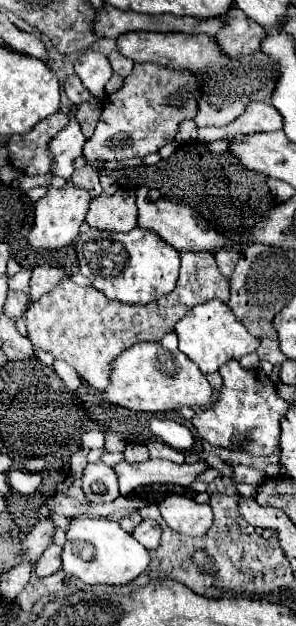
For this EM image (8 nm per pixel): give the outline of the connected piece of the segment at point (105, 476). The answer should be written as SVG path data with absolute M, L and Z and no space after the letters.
M103 462L87 464L83 472L83 492L91 502L113 502L119 496L117 474Z

